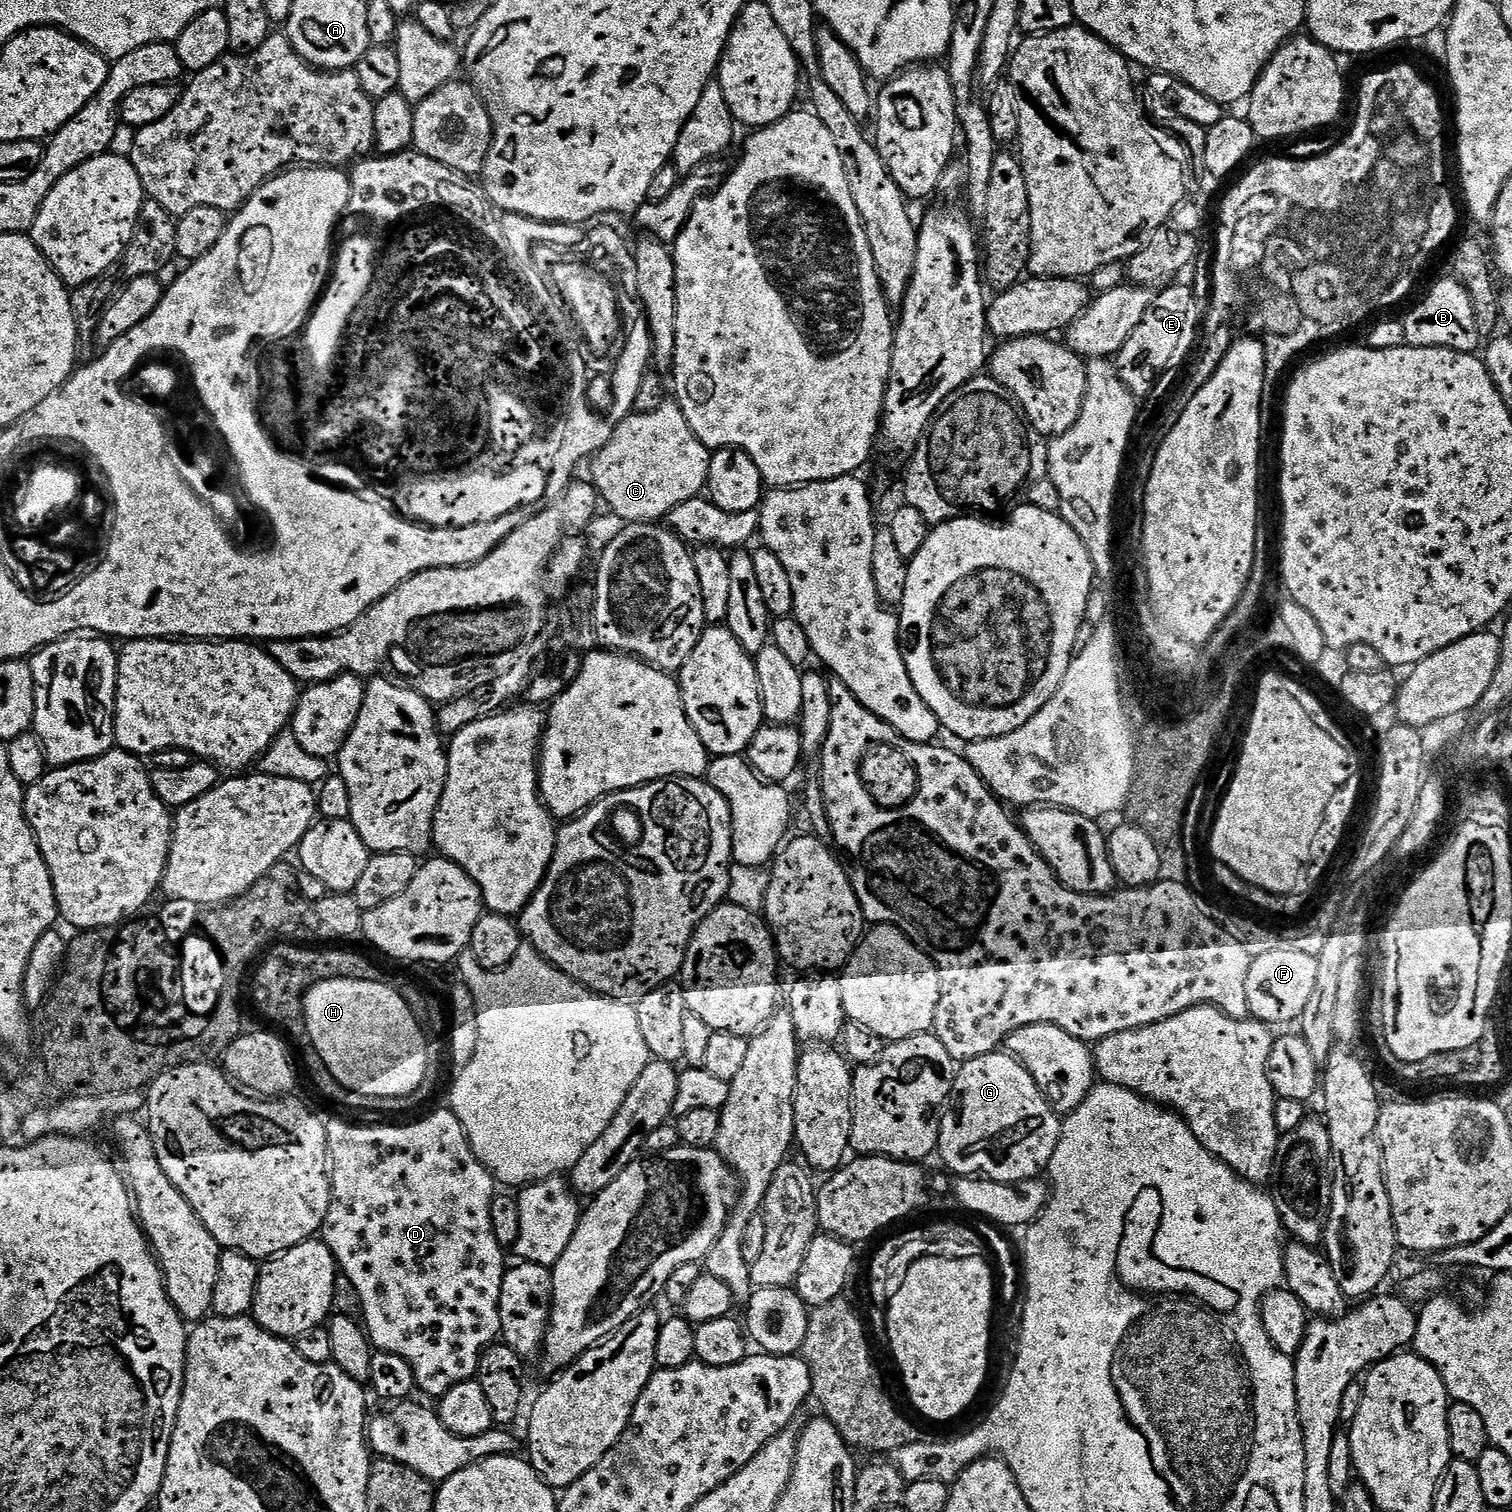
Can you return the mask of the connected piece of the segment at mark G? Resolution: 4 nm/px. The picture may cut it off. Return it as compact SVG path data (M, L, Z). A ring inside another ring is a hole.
M997 1050L985 1056L974 1058L973 1060L963 1061L959 1065L956 1080L952 1084L952 1092L948 1095L947 1101L942 1109L942 1115L940 1116L938 1156L941 1156L944 1159L945 1166L950 1171L957 1172L955 1175L960 1178L983 1178L993 1180L994 1182L1002 1182L1003 1184L1017 1184L1019 1180L1034 1180L1047 1169L1048 1163L1052 1161L1052 1155L1060 1141L1061 1127L1061 1117L1058 1115L1056 1109L1048 1103L1048 1099L1041 1094L1039 1086L1036 1085L1034 1078L1026 1071L1024 1065L1007 1051Z

